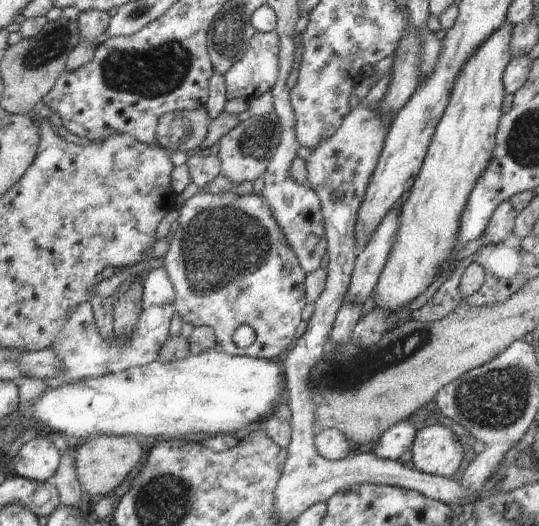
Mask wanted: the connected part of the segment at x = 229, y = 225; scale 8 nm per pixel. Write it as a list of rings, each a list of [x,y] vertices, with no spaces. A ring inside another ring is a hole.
[[[234,190],[225,193],[213,195],[210,193],[199,192],[192,198],[188,199],[179,209],[180,216],[178,218],[178,229],[174,233],[174,238],[169,243],[169,249],[163,256],[164,268],[173,284],[175,290],[175,313],[182,318],[182,322],[188,322],[194,327],[210,327],[215,334],[215,341],[222,347],[224,353],[229,355],[246,355],[261,359],[270,359],[280,356],[286,349],[290,349],[296,341],[296,331],[303,321],[300,317],[303,309],[306,307],[305,278],[306,273],[299,265],[296,253],[285,239],[285,234],[281,231],[280,225],[277,223],[275,216],[269,204],[262,198],[262,195],[237,195]],[[242,325],[250,325],[255,332],[256,340],[251,344],[250,348],[241,349],[232,342],[232,333],[236,328]]]

